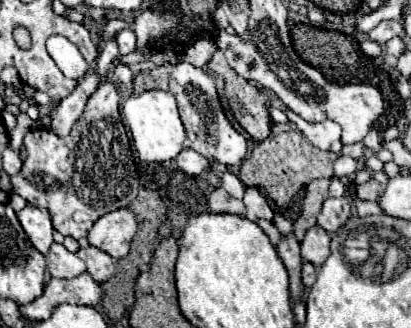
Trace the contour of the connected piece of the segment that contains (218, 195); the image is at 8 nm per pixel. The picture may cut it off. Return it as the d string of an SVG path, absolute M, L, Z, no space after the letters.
M216 188L210 196L208 196L208 204L210 204L210 210L212 212L228 212L228 214L238 214L238 216L244 216L244 204L242 200L236 200L232 198L224 188Z

